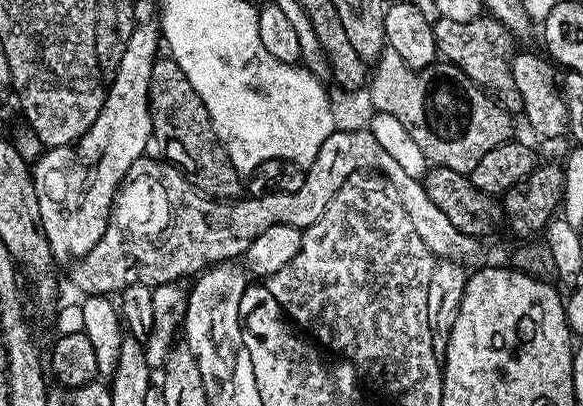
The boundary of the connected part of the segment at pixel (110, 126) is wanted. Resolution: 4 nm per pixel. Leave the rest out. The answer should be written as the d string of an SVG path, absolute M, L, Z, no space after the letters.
M140 21L125 48L125 56L121 56L117 72L110 79L111 87L109 85L106 87L103 107L97 120L93 120L93 124L74 145L44 149L39 163L34 163L33 177L37 204L41 212L41 224L56 263L71 264L85 257L99 243L101 236L105 236L111 225L111 207L115 204L115 196L119 193L123 177L127 175L129 168L133 168L137 159L148 153L147 145L152 145L149 80L153 76L153 64L160 53L159 46L161 50L161 34L156 23Z

